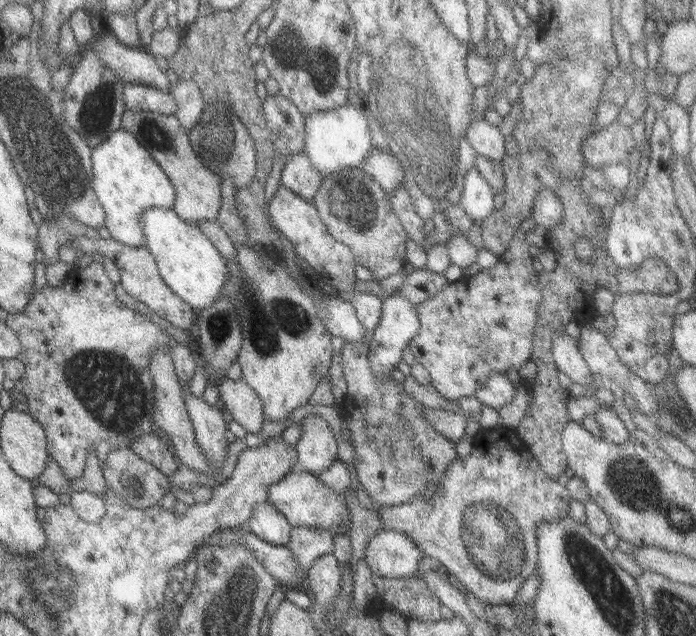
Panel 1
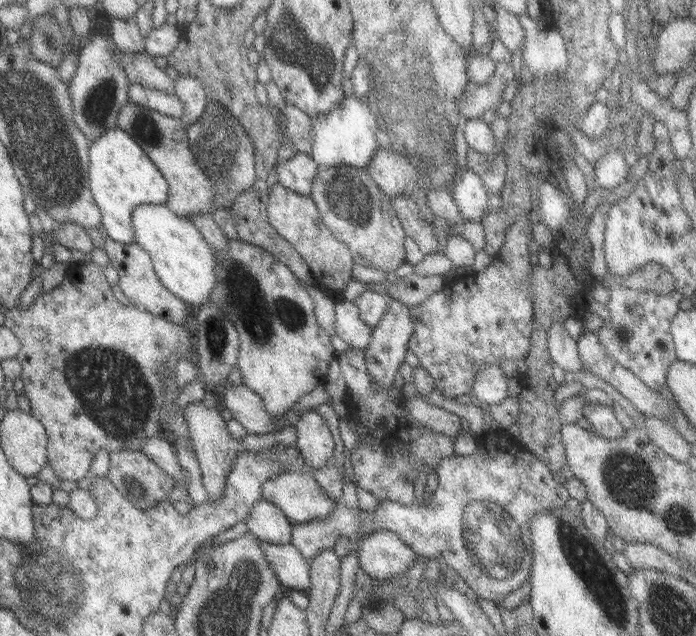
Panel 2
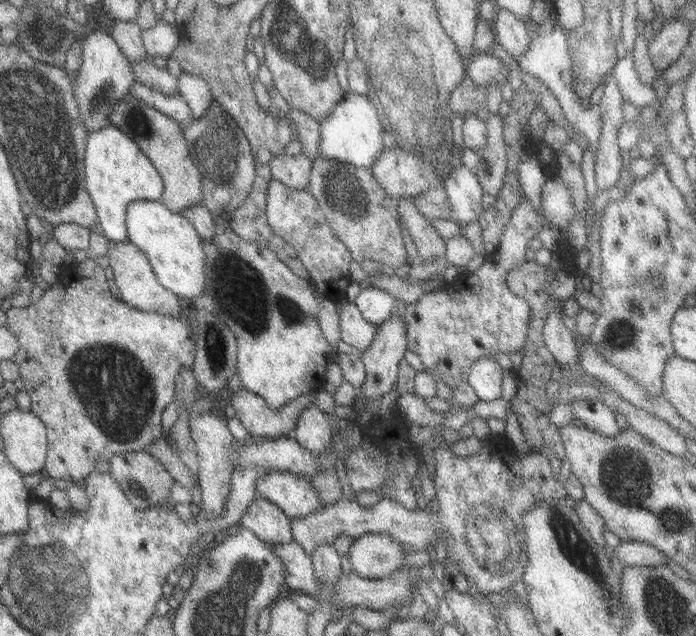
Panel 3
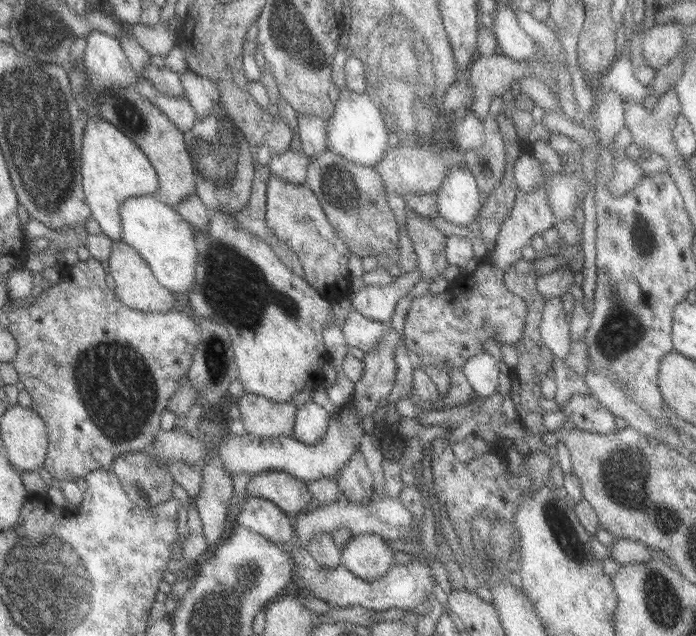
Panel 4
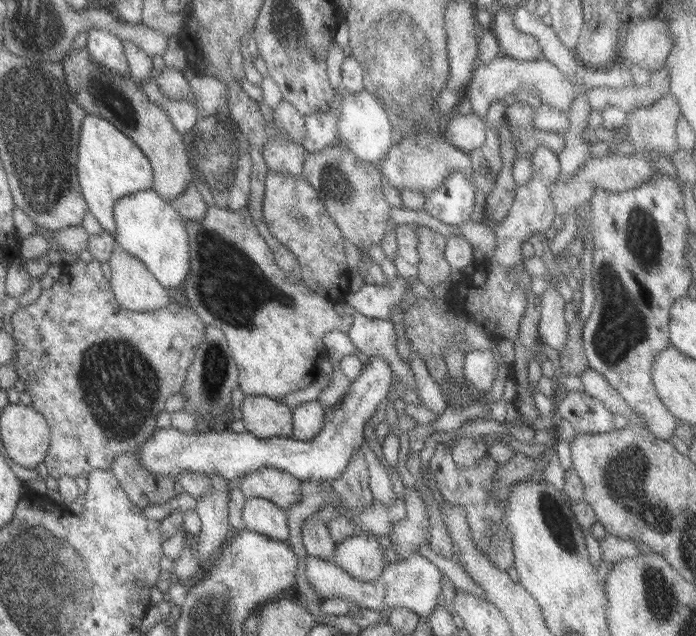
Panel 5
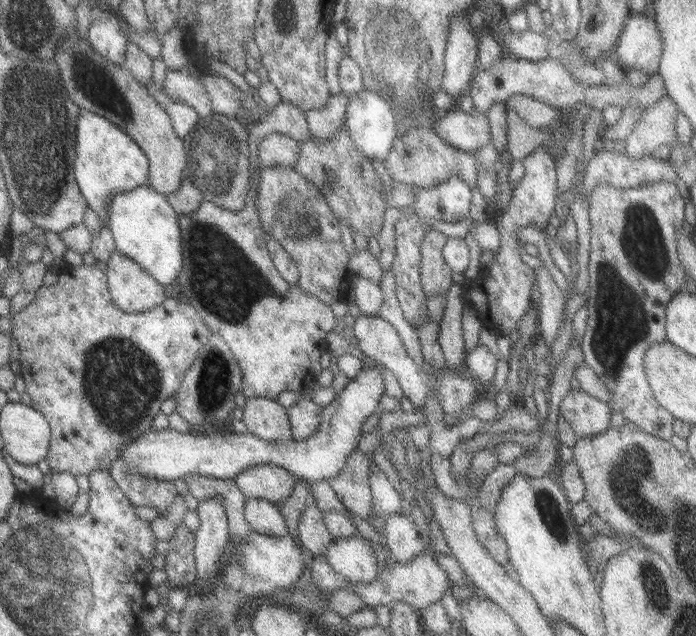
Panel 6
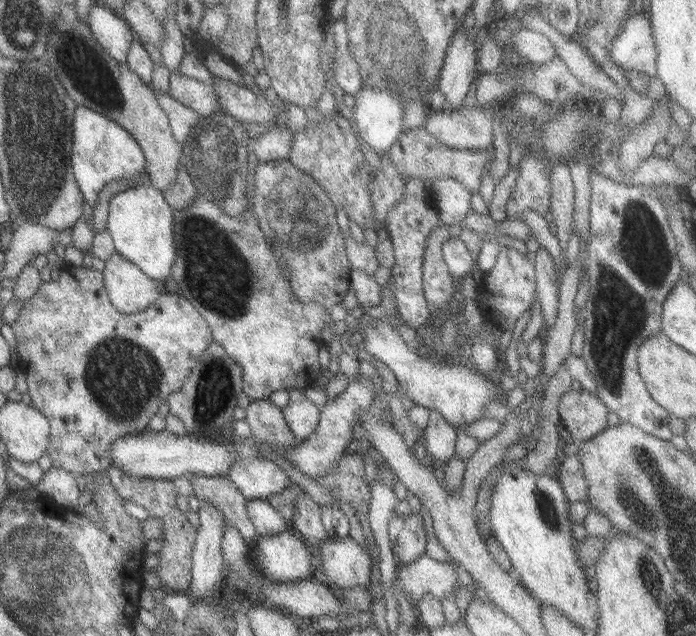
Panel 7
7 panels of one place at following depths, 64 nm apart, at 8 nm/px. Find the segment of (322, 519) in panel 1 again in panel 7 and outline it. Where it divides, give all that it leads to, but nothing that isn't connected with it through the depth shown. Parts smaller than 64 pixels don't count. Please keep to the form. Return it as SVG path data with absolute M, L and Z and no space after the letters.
M237 458L225 476L247 500L265 500L289 488L285 472L269 458Z

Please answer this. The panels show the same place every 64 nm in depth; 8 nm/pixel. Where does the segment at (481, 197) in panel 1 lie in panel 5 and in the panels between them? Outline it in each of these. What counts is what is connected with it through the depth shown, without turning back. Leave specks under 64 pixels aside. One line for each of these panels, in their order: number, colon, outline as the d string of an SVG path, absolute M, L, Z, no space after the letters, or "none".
2: M465 170L459 178L455 176L449 194L453 196L453 204L459 208L465 222L481 222L481 216L489 212L491 196L487 194L483 180L471 170Z
3: M463 164L457 166L443 182L447 200L451 206L451 220L459 226L477 222L483 212L483 190L475 172L469 172Z
4: M449 168L437 194L437 218L455 226L469 226L481 210L479 186L471 168Z
5: M455 172L445 178L443 186L423 194L425 196L423 212L431 214L443 224L461 226L471 220L469 216L473 212L475 188L477 186L473 180L469 180L465 174Z

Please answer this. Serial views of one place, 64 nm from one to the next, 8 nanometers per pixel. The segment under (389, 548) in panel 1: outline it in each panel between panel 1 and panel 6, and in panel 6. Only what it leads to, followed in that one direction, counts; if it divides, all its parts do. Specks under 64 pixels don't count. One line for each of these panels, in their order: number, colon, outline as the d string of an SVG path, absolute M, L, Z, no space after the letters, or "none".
2: M391 532L367 534L357 546L359 568L371 576L373 582L405 576L417 558L417 554Z
3: M363 534L353 540L353 544L345 556L349 558L353 574L367 578L367 580L381 580L381 578L391 576L393 572L403 568L401 562L403 562L405 554L399 548L399 542L395 542L389 534Z
4: M355 536L341 550L341 566L345 566L357 578L373 582L385 576L391 566L395 566L393 550L381 536Z
5: M353 534L339 542L331 562L361 582L373 582L385 570L383 550L377 544L377 538L363 534Z
6: M361 536L333 540L327 546L325 560L345 582L351 584L369 584L377 578L377 560L371 548L371 542Z

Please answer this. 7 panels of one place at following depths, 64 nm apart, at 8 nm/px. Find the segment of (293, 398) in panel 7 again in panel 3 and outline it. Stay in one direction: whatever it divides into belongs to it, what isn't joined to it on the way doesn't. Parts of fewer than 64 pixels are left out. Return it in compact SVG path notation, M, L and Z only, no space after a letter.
M317 406L305 408L295 422L293 440L305 448L309 454L323 454L331 446L331 422L323 410Z

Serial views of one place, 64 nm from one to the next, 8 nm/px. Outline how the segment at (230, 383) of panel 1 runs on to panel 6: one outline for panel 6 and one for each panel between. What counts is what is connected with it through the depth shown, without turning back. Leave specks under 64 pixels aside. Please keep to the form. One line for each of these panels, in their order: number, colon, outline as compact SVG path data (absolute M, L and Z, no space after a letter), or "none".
2: M225 384L225 390L221 392L221 402L231 412L231 418L247 430L247 434L273 434L273 424L281 420L269 418L265 414L261 398L243 384Z
3: M241 388L229 396L229 406L235 410L235 418L241 422L241 426L247 430L247 436L279 438L295 428L297 416L305 408L315 406L315 394L317 390L311 390L309 394L303 394L273 412L265 406L263 398L257 398L257 394Z
4: M241 394L237 398L239 420L245 434L255 438L289 438L293 434L295 404L271 404L255 394Z
5: M245 396L239 406L239 412L245 432L261 440L289 438L293 434L291 408L287 408L287 402L273 402L269 398Z
6: M249 398L243 404L243 424L247 434L253 434L263 442L291 440L287 408L279 406L279 402L267 398Z

